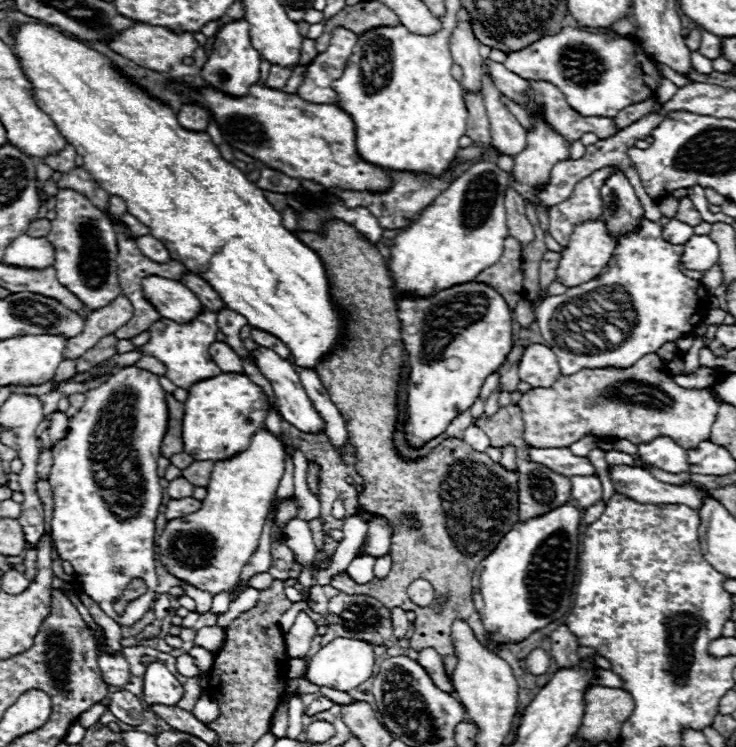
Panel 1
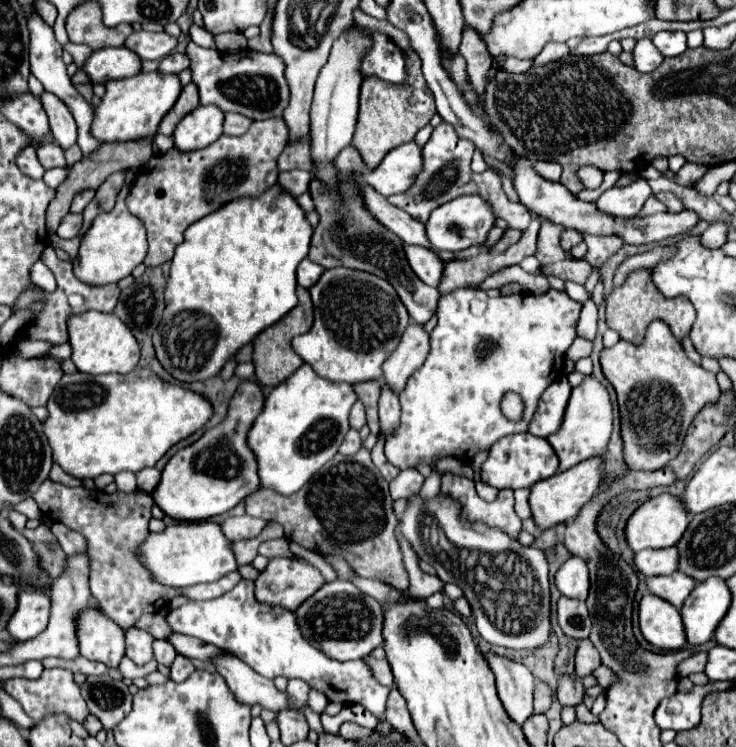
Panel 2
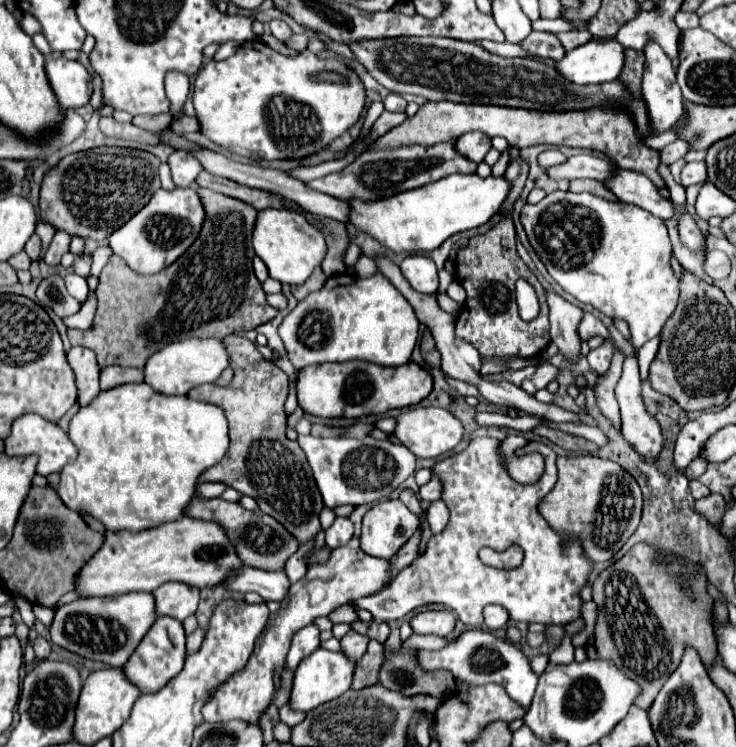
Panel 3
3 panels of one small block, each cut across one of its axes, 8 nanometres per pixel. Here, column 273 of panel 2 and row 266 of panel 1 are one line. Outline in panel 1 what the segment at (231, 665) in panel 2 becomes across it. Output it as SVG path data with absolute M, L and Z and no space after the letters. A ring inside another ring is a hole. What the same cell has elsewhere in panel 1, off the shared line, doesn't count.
M690 236L690 240L684 244L682 252L682 266L686 270L698 270L704 272L710 266L718 262L718 246L710 236Z

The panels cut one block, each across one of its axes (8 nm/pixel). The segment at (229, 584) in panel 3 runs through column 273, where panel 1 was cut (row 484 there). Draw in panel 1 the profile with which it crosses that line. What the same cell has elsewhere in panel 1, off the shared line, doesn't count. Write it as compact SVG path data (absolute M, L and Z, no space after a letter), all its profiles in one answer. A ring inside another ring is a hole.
M572 476L572 500L578 502L580 508L588 508L596 500L602 498L602 486L596 476Z

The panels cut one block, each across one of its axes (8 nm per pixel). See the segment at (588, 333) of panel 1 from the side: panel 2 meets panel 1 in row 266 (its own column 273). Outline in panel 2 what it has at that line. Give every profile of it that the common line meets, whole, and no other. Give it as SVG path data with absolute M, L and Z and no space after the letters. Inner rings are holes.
M242 578L240 584L236 584L236 588L222 594L220 598L182 604L180 608L168 612L166 620L172 632L194 636L206 644L214 644L224 652L232 652L264 678L270 680L274 680L276 676L284 676L288 680L300 678L312 690L322 692L330 702L362 704L366 710L374 714L382 714L386 708L390 688L376 682L372 670L364 660L338 662L324 656L324 652L308 644L304 636L300 636L296 614L292 610L260 604L256 600L254 580Z

